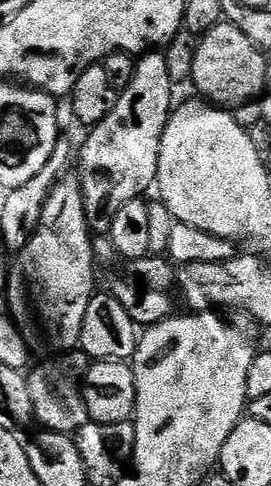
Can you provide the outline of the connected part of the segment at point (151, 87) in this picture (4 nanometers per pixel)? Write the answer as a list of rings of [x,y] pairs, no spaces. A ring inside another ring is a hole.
[[[150,50],[137,60],[135,74],[127,87],[120,89],[115,110],[103,118],[103,122],[92,125],[89,137],[85,140],[81,152],[79,148],[79,160],[81,156],[81,193],[83,194],[83,210],[87,218],[87,226],[93,236],[108,236],[111,230],[111,222],[115,222],[115,214],[127,202],[142,199],[148,188],[152,189],[157,182],[157,167],[159,166],[159,150],[163,142],[165,127],[171,123],[171,117],[175,109],[171,106],[171,86],[173,79],[167,74],[167,58],[164,51]]]

